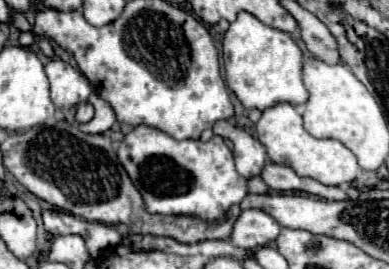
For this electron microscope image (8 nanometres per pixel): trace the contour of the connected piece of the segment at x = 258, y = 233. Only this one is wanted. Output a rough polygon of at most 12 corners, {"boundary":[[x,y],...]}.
{"boundary":[[243,210],[231,242],[261,248],[281,226],[263,210]]}

